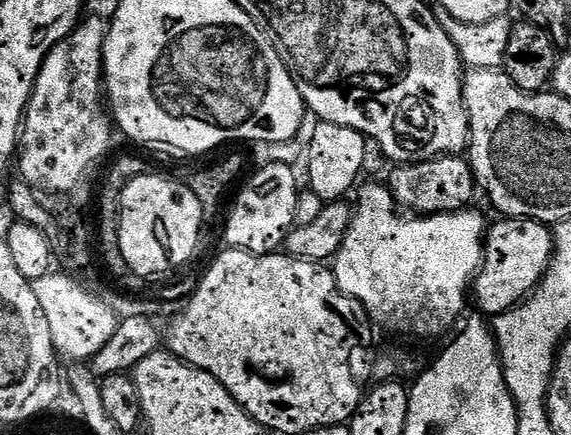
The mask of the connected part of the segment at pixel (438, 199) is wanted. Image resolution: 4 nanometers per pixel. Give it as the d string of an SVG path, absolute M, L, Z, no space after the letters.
M462 155L435 157L432 161L417 161L414 165L398 165L395 170L394 174L389 174L388 188L399 206L414 215L456 213L467 208L476 194L474 172L469 160Z

